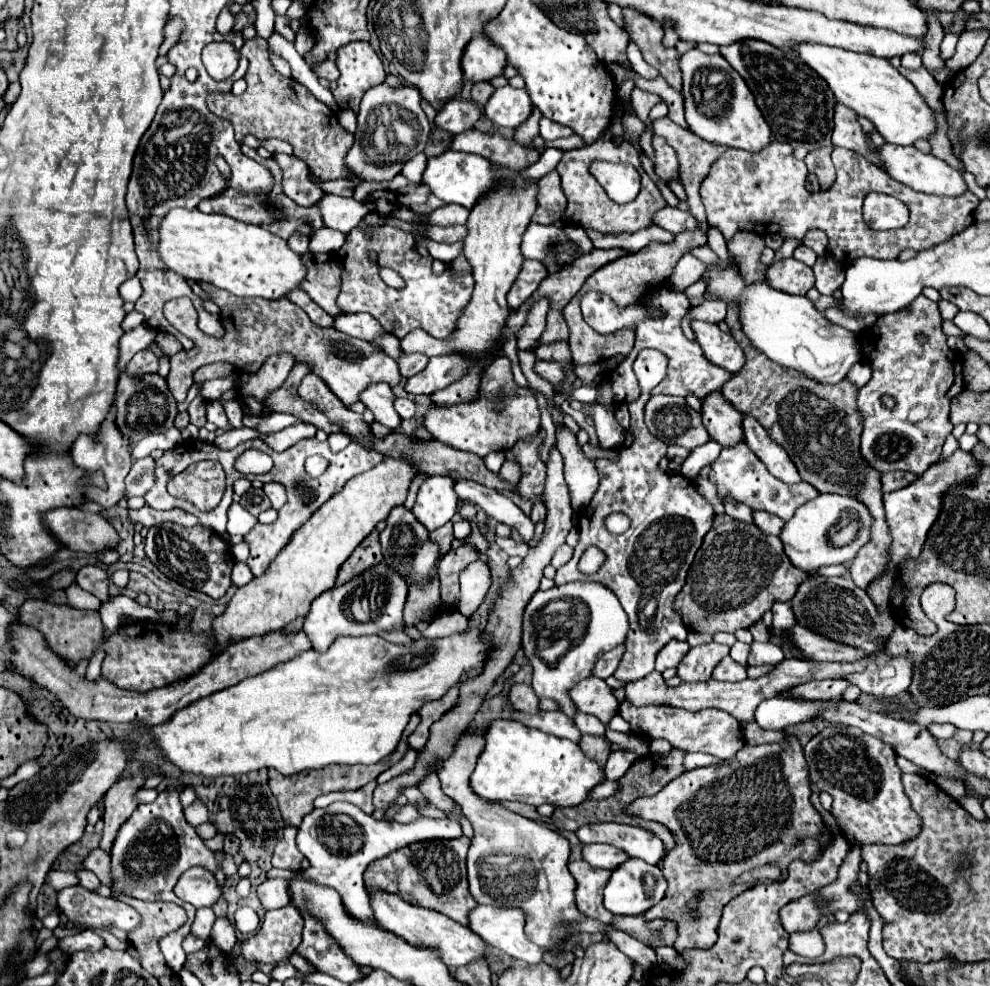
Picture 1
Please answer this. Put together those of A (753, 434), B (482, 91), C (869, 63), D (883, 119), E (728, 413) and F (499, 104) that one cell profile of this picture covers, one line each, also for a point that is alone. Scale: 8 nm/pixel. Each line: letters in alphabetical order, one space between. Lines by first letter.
A
B
C D
E
F

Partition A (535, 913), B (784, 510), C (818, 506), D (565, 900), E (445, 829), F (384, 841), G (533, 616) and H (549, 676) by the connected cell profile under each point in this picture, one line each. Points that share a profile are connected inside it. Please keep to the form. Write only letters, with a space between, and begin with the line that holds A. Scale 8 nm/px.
A D
B
C
E F
G H

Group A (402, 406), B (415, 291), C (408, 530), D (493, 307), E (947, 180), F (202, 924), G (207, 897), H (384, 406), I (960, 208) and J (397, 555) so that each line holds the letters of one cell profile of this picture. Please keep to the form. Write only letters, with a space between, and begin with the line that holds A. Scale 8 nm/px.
A
B
C J
D
E
F
G
H
I

